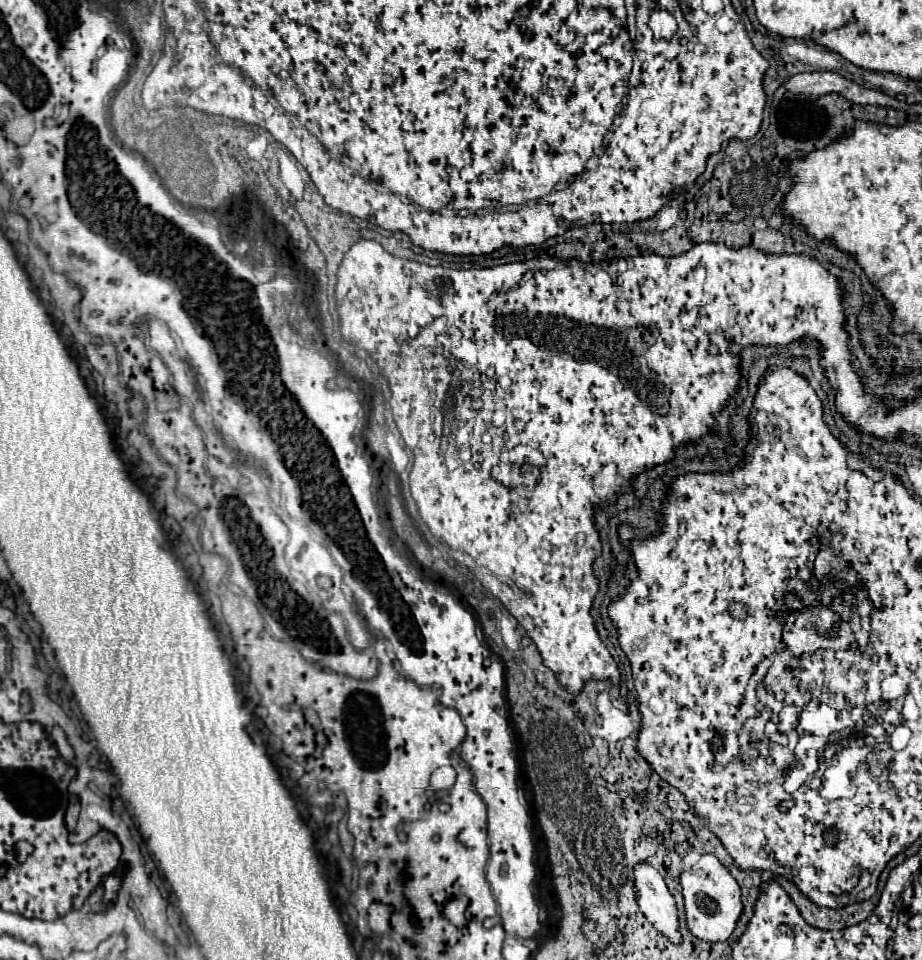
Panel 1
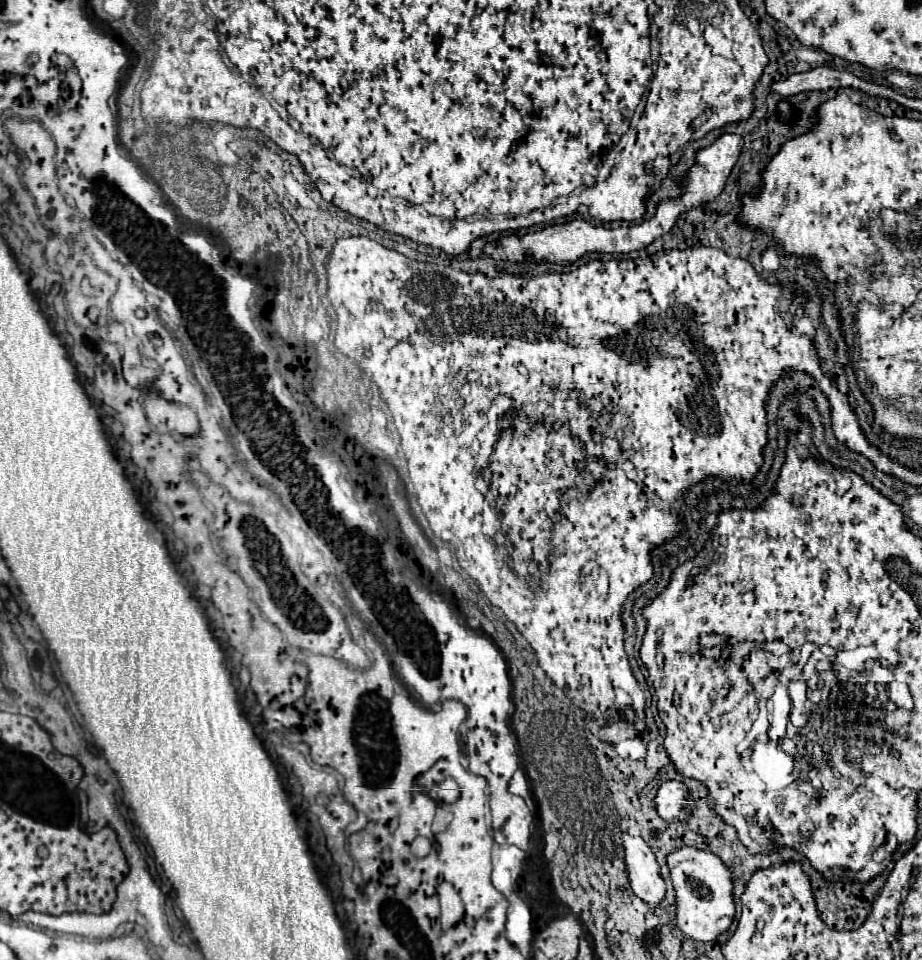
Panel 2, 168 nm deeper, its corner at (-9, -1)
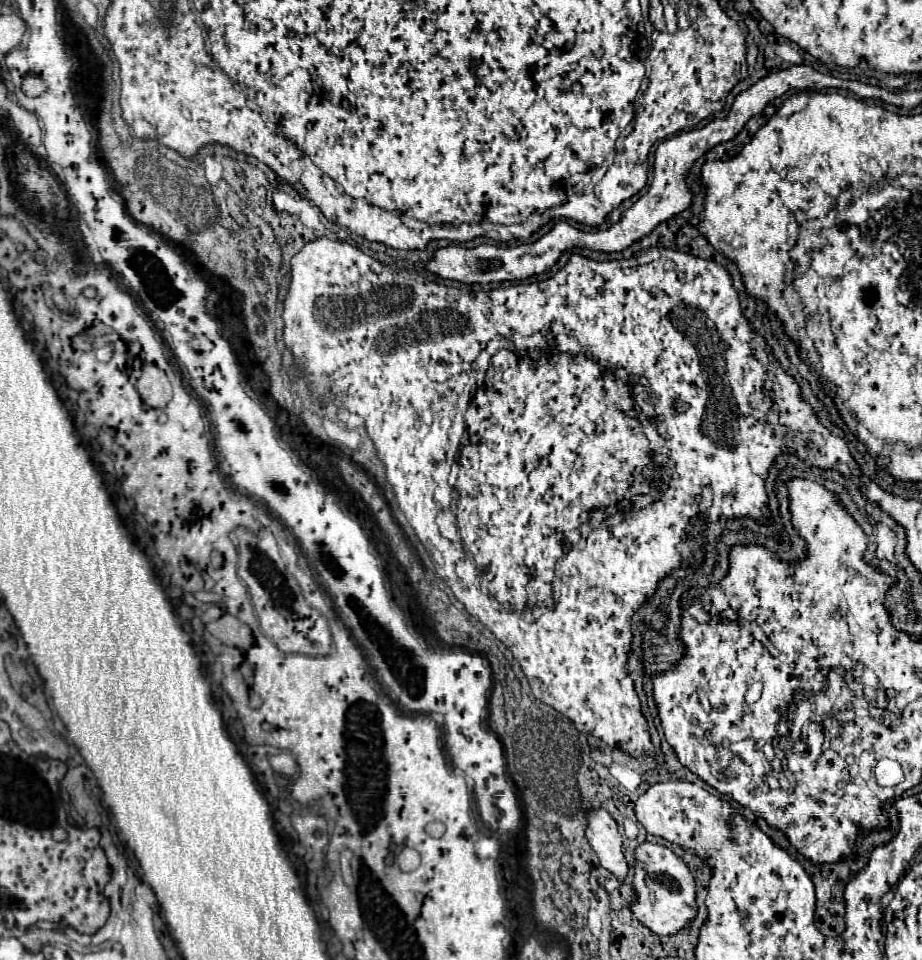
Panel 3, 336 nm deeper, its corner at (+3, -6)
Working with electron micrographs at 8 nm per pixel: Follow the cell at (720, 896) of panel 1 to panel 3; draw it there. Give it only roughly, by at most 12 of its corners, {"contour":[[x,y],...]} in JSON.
{"contour":[[667,846],[637,848],[633,914],[671,936],[697,918],[697,884]]}

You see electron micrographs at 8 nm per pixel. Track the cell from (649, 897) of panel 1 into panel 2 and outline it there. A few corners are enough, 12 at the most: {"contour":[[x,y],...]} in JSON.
{"contour":[[621,835],[631,889],[659,905],[665,883],[653,851],[639,835]]}

